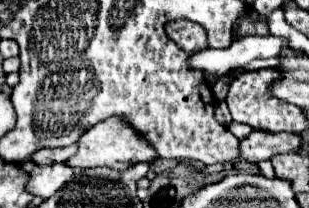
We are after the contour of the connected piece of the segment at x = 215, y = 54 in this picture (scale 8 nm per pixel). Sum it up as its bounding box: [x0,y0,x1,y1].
[189,36,287,80]

